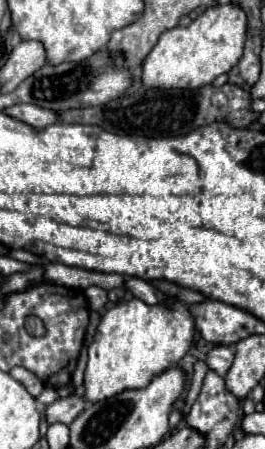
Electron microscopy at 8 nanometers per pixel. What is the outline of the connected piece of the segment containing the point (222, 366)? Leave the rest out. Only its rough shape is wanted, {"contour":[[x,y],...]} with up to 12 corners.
{"contour":[[217,345],[207,353],[207,367],[223,377],[235,351]]}

